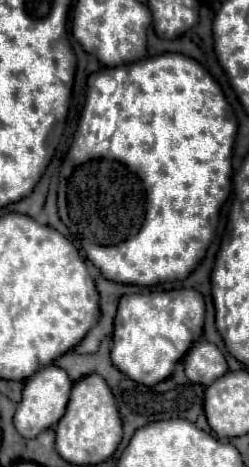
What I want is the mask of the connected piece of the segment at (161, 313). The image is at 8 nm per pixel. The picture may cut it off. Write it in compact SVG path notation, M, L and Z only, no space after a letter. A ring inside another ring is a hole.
M180 288L170 292L150 294L126 294L120 298L114 318L114 344L112 362L134 382L152 386L166 380L176 362L188 352L188 348L202 336L204 324L204 298L194 288Z

